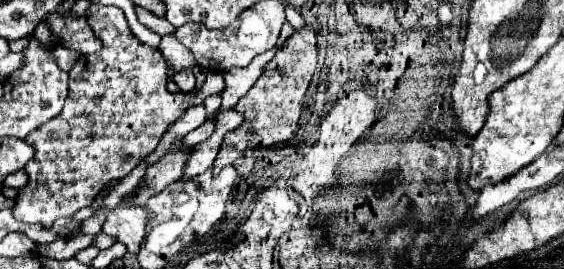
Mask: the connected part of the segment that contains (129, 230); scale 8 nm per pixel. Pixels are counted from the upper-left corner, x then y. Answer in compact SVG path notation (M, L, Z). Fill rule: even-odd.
M138 187L126 194L118 206L108 213L102 231L116 241L128 245L128 253L138 253L144 241L144 225L148 221L148 213L134 204L132 195Z

